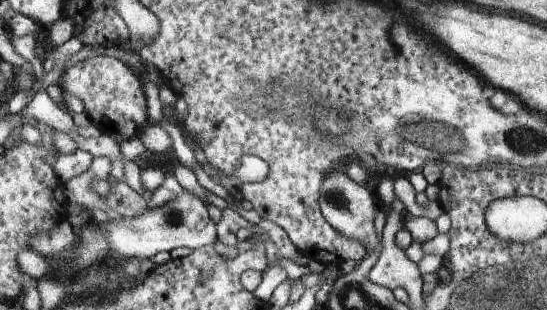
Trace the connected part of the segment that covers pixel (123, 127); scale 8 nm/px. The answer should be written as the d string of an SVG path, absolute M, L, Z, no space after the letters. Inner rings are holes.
M97 55L79 62L79 65L67 67L60 83L64 90L83 102L85 112L103 134L131 139L141 135L143 129L152 124L149 118L149 95L144 93L141 77L117 57Z

